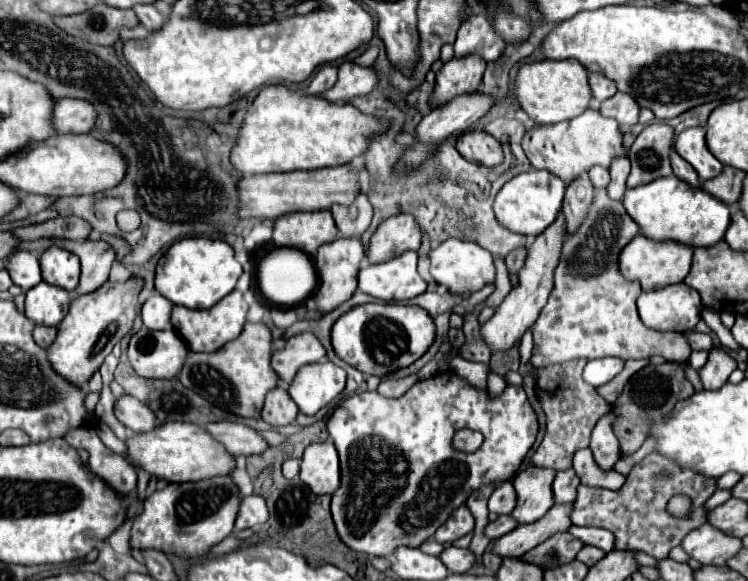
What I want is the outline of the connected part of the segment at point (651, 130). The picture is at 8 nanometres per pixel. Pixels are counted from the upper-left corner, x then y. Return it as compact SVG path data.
M653 122L639 132L629 150L631 174L627 180L627 188L649 184L651 180L673 174L669 164L673 136L673 128L665 122Z

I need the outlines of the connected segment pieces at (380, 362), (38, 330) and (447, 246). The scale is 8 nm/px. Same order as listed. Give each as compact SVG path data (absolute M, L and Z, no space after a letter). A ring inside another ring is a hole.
M363 304L345 312L331 330L335 354L363 374L387 376L421 358L435 340L435 324L421 306Z
M35 326L35 342L41 346L41 348L49 348L57 336L57 328L43 328L43 326Z
M449 238L429 252L429 260L431 260L431 276L435 278L437 284L447 286L451 294L463 296L463 294L481 290L485 284L495 282L493 256L485 248L479 248L475 242Z

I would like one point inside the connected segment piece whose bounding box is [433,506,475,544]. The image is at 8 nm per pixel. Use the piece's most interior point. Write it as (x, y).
(461, 523)

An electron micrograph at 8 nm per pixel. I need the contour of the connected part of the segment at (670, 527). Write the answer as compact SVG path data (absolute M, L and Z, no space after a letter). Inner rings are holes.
M651 452L647 458L643 458L641 464L635 464L631 468L625 484L615 492L581 484L577 490L571 520L579 526L599 526L611 530L617 538L615 548L639 548L641 552L647 552L657 560L663 560L669 558L671 548L679 546L691 530L707 522L709 512L705 510L705 502L717 490L715 482L715 478L697 474L695 470L687 470L671 458ZM675 494L685 494L693 500L693 512L685 520L673 518L665 510L667 500Z

